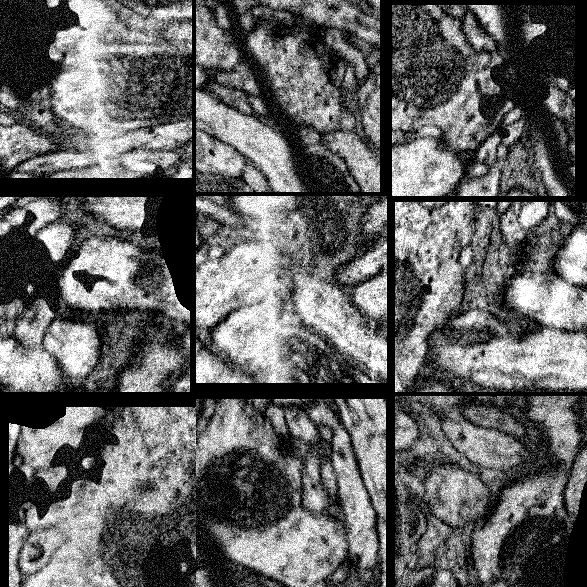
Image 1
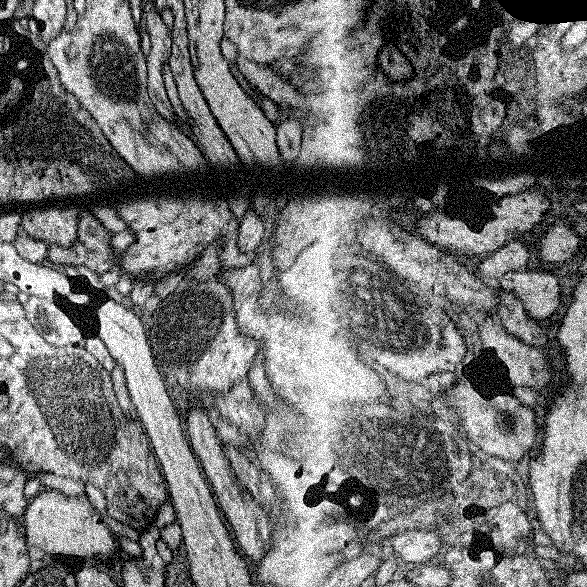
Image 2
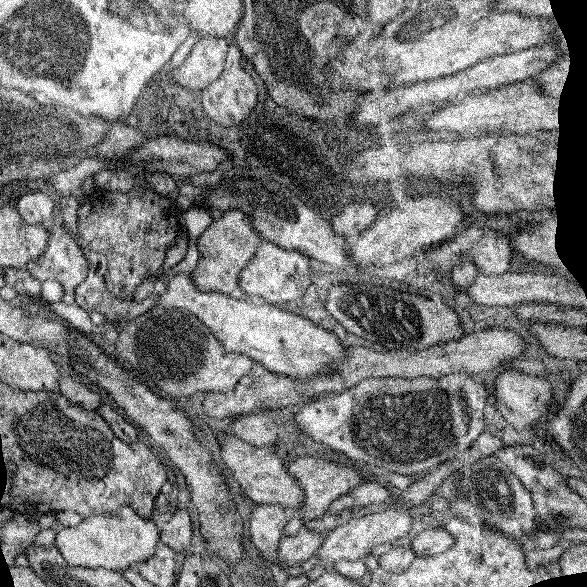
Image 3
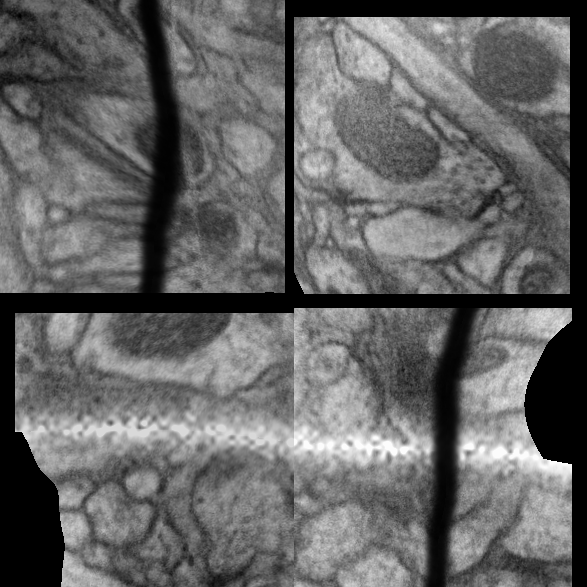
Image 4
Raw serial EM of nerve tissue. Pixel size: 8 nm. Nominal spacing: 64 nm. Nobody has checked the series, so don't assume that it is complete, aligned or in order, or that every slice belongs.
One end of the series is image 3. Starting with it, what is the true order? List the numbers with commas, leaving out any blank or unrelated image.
3, 4, 1, 2

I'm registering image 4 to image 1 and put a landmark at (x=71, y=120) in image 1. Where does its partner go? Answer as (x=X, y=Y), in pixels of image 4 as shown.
(x=139, y=163)

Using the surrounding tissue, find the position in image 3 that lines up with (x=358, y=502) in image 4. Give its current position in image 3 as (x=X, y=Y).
(x=247, y=204)

